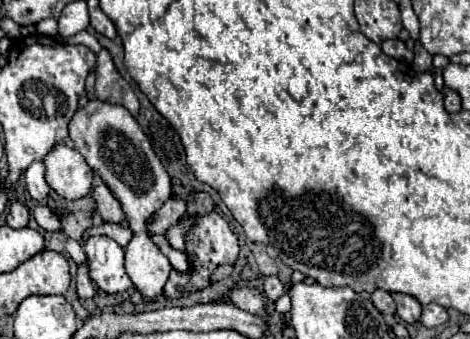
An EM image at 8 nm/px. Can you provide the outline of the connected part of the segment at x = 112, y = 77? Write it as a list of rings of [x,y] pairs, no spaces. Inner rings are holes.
[[[106,48],[98,52],[98,66],[96,66],[96,98],[110,104],[120,104],[130,110],[132,116],[138,114],[138,98],[132,92],[130,84],[118,74],[114,68],[112,56]]]

